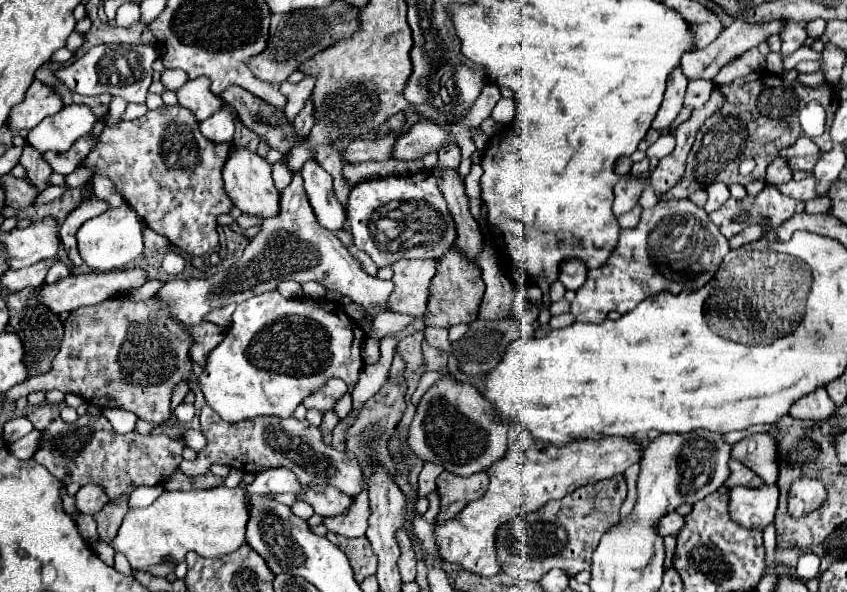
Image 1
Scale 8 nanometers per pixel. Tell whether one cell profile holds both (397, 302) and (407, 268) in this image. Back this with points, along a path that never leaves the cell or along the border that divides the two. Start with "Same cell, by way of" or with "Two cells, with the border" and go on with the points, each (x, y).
Same cell, by way of (409, 279)

